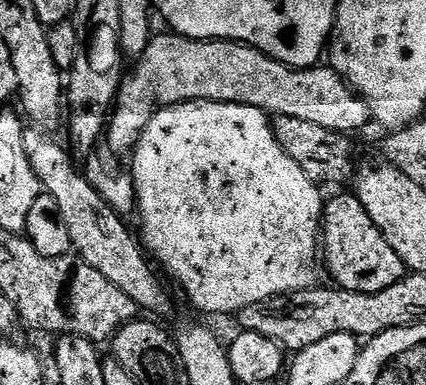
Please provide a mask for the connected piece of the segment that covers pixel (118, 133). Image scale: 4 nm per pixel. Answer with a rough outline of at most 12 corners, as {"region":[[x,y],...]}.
{"region":[[151,36],[104,134],[129,154],[158,110],[240,103],[354,135],[366,100],[332,68],[236,41]]}

